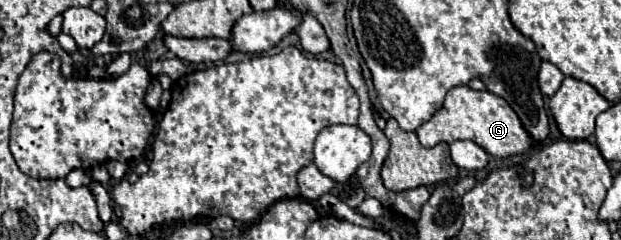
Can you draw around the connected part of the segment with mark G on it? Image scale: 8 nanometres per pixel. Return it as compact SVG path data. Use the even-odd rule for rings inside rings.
M467 85L453 87L445 97L443 109L437 111L415 133L423 147L435 147L441 141L453 143L457 139L469 139L469 141L475 141L493 157L503 157L503 159L527 153L535 145L529 133L525 133L521 119L517 117L517 113L511 109L511 105L505 99L489 91L473 91Z

